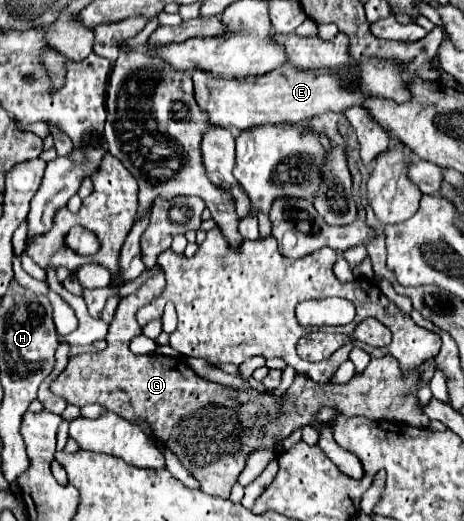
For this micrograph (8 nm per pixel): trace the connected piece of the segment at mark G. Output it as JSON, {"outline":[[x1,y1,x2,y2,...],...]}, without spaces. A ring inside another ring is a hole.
{"outline":[[161,273,149,277,133,295,127,295,121,299,115,319,111,321,111,329,109,329,109,345,105,351,101,353,83,353,77,357,69,359,67,369,55,379,53,383,53,393,63,397,67,403,83,407,89,403,99,403,105,409,117,413,119,417,137,423,147,435,151,435,153,439,157,439,159,443,163,443,167,449,171,449,179,461,193,473,193,477,201,483,201,491,215,495,215,497,223,497,229,499,231,487,235,485,239,473,245,467,245,459,251,451,263,449,263,447,275,447,281,439,289,437,295,429,303,427,303,425,311,425,317,431,321,431,325,425,333,425,323,423,317,419,319,409,323,407,333,407,337,409,337,415,345,415,345,417,357,417,363,415,367,419,375,419,375,421,397,421,397,423,407,423,413,427,429,427,429,419,427,415,423,415,423,409,417,405,417,395,415,395,415,387,419,381,419,373,411,371,403,377,403,373,399,371,399,363,395,357,387,355,381,359,371,359,369,367,365,369,363,375,355,375,349,383,345,385,333,385,333,383,318,384,305,375,298,374,297,383,292,383,287,390,287,395,283,401,277,401,271,393,257,393,255,389,249,391,235,391,235,389,227,389,219,383,207,381,203,377,199,377,193,369,189,369,183,361,173,359,173,357,163,357,163,355,135,355,129,351,129,344,135,335,141,333,141,325,135,319,135,313,141,305,151,303,159,291,165,287,165,277],[195,417,195,423,185,423,185,419]]}

